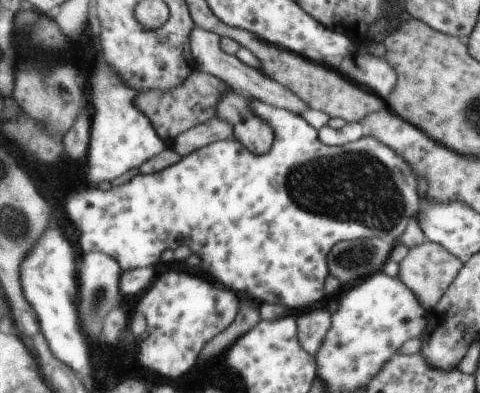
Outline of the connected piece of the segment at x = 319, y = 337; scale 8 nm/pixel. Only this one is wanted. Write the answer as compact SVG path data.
M315 310L297 318L297 340L299 346L315 356L323 340L323 334L329 330L329 314L325 310Z

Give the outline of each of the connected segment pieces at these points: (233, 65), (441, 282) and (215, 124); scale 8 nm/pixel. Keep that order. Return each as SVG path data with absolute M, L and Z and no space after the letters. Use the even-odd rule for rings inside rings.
M195 27L190 32L191 54L194 55L199 71L205 71L207 74L214 75L215 78L221 79L233 91L243 93L262 103L267 103L269 106L285 109L296 115L299 115L300 112L307 108L303 100L294 95L288 88L265 76L261 71L239 62L235 55L223 53L219 49L218 42L219 36L209 31L204 31L199 27Z
M427 241L407 251L406 256L398 263L397 278L415 294L418 302L430 311L437 306L444 295L443 292L454 281L462 266L463 262L456 255L452 255L446 247Z
M214 116L211 120L178 134L169 147L180 157L184 157L186 154L193 153L194 150L201 149L202 146L231 140L234 138L232 134L231 125Z

